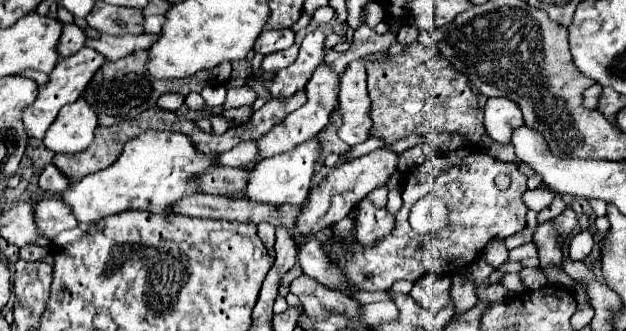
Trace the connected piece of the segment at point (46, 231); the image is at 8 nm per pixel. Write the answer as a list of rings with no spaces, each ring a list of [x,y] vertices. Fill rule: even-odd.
[[[46,197],[38,201],[34,215],[36,215],[36,225],[40,233],[48,239],[54,239],[58,233],[66,229],[78,227],[78,219],[74,217],[74,213],[70,213],[70,209],[62,205],[62,199],[56,199],[56,197]]]

